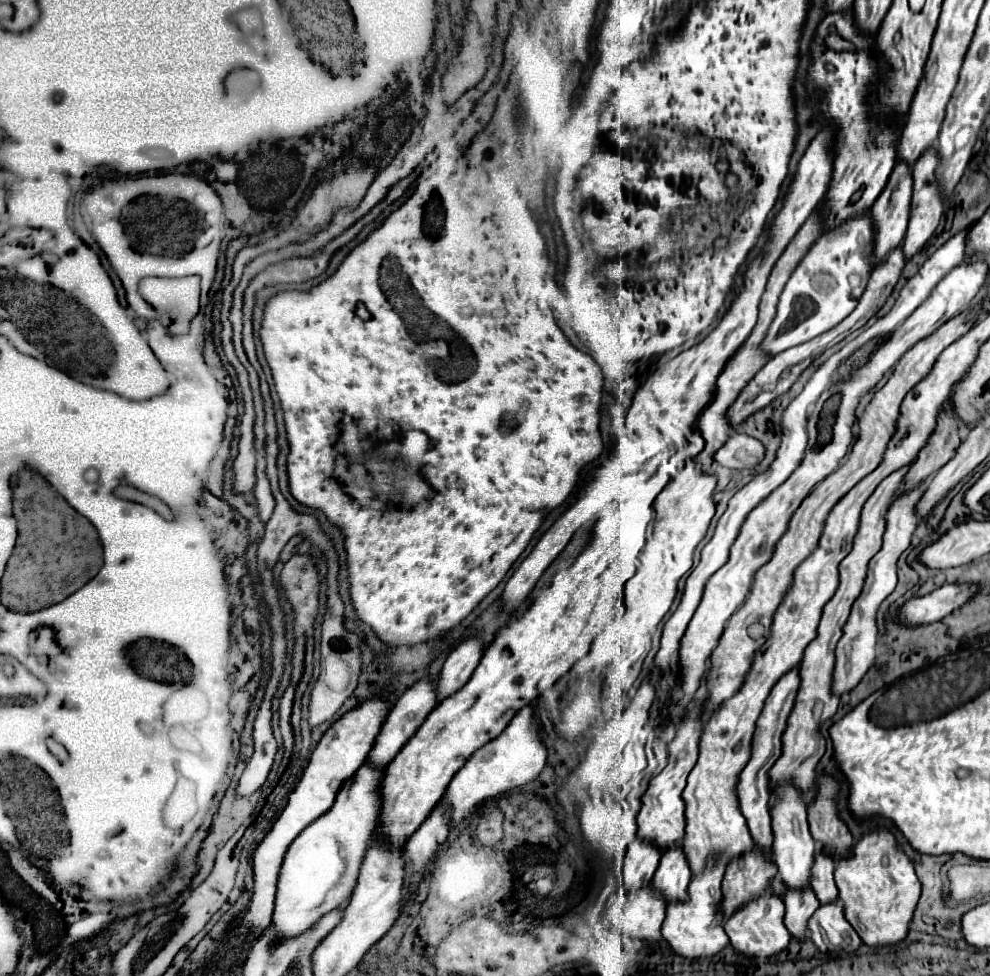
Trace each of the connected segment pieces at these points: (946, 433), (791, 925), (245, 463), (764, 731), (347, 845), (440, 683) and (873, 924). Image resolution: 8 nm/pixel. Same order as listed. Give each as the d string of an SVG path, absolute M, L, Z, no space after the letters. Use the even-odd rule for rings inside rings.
M946 401L938 415L938 425L934 433L928 437L926 445L920 449L914 465L910 467L910 473L906 475L906 481L902 483L902 489L918 485L918 481L924 481L926 477L934 475L942 465L946 465L946 461L950 461L956 447L960 445L958 425L960 421L958 417L954 417L950 401Z
M788 889L784 905L786 905L786 915L784 915L786 927L796 939L804 941L808 937L808 919L820 907L818 899L814 897L814 891L810 889L810 893L794 893L792 889Z
M238 363L236 367L236 375L238 375L238 383L242 389L242 397L244 397L244 415L240 419L240 441L238 441L238 455L232 463L232 491L236 495L244 495L254 487L254 447L252 447L252 425L254 425L254 405L252 405L252 393L250 393L250 385L248 385L248 373L242 367L242 363Z
M800 665L790 669L788 673L784 673L778 683L772 687L764 711L756 723L756 733L754 733L754 753L748 761L748 765L742 769L740 773L740 781L738 781L738 799L740 799L740 811L748 821L750 833L754 843L762 849L764 855L772 855L772 843L774 843L774 833L772 833L772 817L770 817L770 809L766 805L766 801L770 799L770 793L766 793L766 777L768 777L768 769L770 765L774 765L774 761L778 759L778 753L782 753L782 729L786 725L786 717L790 715L790 709L794 705L796 693L800 689Z
M362 765L354 777L342 785L332 809L310 823L288 847L278 875L272 915L272 931L278 941L302 935L318 917L344 907L350 899L370 843L370 829L374 829L374 797L370 797L370 785L374 785L380 775L382 773L370 773L370 769ZM340 847L346 853L344 859L340 857Z
M476 639L462 641L446 659L436 681L436 701L442 701L468 683L482 657L482 643Z
M880 829L864 835L854 845L854 857L850 861L838 861L834 879L844 903L844 915L858 929L866 945L886 947L906 939L920 899L920 881L908 857L896 847L892 833Z

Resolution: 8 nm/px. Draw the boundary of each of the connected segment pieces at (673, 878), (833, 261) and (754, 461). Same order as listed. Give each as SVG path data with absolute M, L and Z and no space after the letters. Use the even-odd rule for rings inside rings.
M680 847L670 849L666 857L660 859L656 875L652 879L652 889L658 891L666 903L674 901L688 901L688 883L690 883L690 869L686 865L686 857Z
M866 211L826 231L804 255L790 281L786 283L786 289L782 291L778 317L774 319L774 325L770 325L770 337L766 337L766 349L776 355L836 327L858 305L858 299L868 285L872 269L874 227L872 217Z
M732 433L712 459L728 469L754 469L764 459L764 447L754 437Z

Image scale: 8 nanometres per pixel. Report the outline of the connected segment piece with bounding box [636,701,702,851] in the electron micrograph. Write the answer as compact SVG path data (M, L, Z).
M694 701L694 705L690 705L690 713L686 713L686 717L682 719L682 729L678 729L678 737L674 737L674 741L668 745L670 751L670 759L668 765L664 767L662 773L658 773L652 781L648 791L642 795L642 807L640 813L636 817L638 823L638 837L656 845L660 851L668 851L674 845L680 845L684 839L684 829L686 829L686 817L684 817L684 799L682 799L682 791L686 787L686 779L690 775L690 771L696 765L698 759L698 741L700 741L700 729L698 729L698 705L702 705L702 701Z

